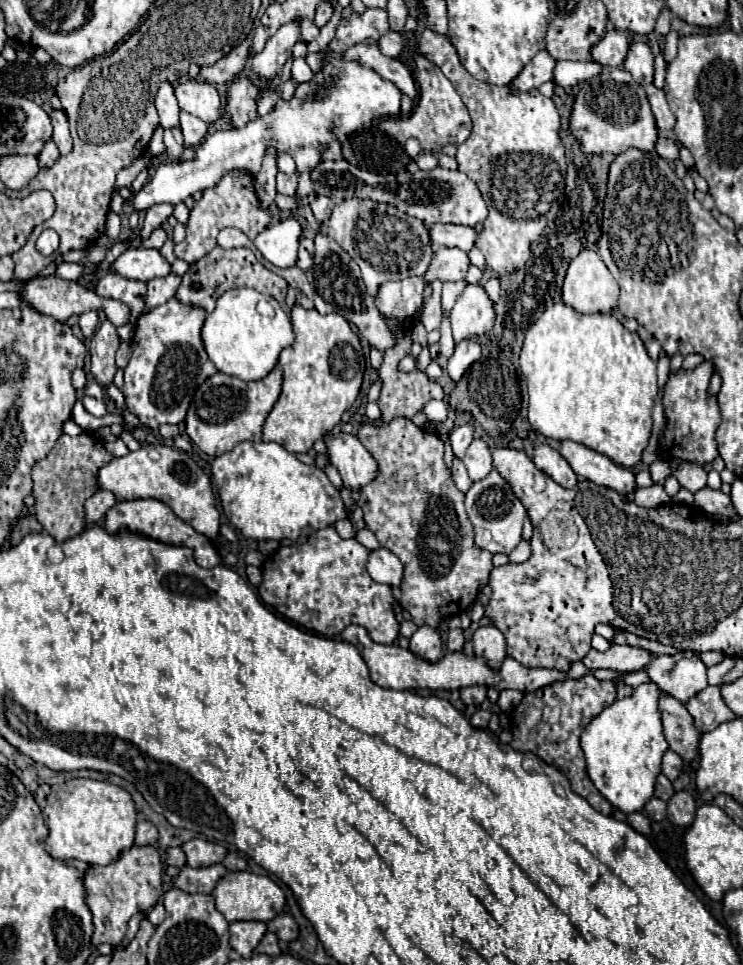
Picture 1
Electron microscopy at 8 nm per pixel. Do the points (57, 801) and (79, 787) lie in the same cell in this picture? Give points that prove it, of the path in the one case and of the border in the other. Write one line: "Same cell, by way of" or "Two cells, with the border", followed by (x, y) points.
Same cell, by way of (71, 801)

